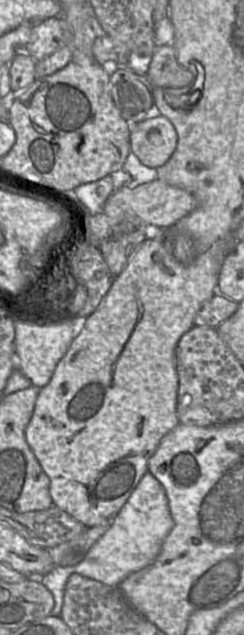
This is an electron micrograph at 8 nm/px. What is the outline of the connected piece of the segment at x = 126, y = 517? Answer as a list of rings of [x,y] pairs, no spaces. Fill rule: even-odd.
[[[147,471],[120,511],[112,518],[108,530],[93,544],[85,558],[74,566],[55,566],[38,580],[54,597],[52,616],[61,616],[68,578],[77,573],[109,587],[118,587],[130,574],[150,565],[173,527],[168,499],[161,483]]]

